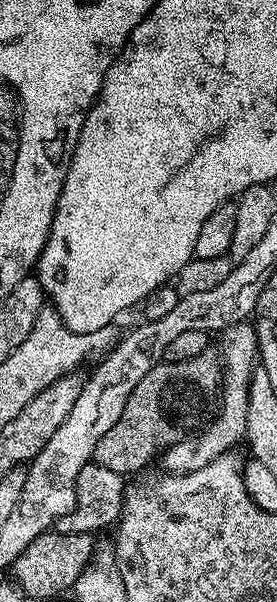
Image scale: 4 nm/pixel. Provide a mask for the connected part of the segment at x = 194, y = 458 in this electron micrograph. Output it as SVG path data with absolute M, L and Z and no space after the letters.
M242 321L229 325L222 331L221 339L223 339L223 351L221 350L223 374L221 376L221 390L217 396L219 412L216 413L215 420L207 428L204 426L190 441L174 443L171 447L166 448L162 459L164 458L163 463L167 466L164 468L170 474L184 475L185 473L193 473L197 469L203 469L205 465L209 465L209 461L228 454L235 448L233 446L238 442L240 444L246 436L247 385L251 378L253 364L259 353L254 322Z

